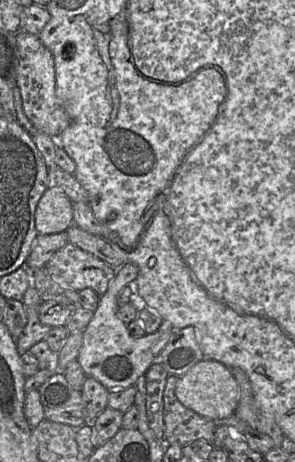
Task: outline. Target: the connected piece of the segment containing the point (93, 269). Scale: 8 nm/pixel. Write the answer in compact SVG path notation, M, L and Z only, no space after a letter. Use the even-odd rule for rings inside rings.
M70 242L55 252L44 267L62 287L77 292L91 288L98 296L107 291L117 271Z

